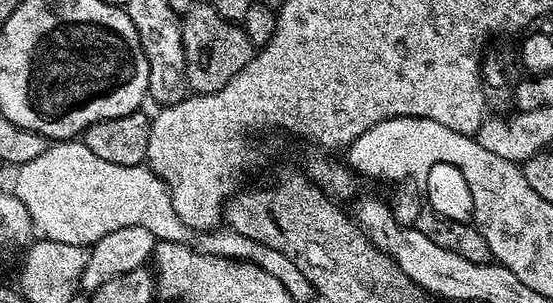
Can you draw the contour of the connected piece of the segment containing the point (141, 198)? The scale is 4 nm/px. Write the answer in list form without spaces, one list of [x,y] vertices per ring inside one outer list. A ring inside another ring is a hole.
[[[72,139],[55,142],[36,159],[19,166],[17,173],[16,195],[24,201],[31,216],[31,224],[36,227],[42,225],[41,234],[51,241],[88,247],[110,232],[126,226],[146,227],[157,240],[183,241],[187,238],[188,230],[178,219],[166,185],[156,171],[143,164],[124,167],[122,164],[109,163],[88,148],[84,141]]]

